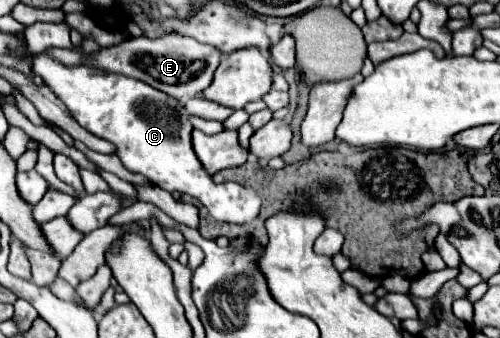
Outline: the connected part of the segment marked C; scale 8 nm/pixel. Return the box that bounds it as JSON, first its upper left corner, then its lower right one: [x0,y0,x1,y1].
[28,52,260,224]

